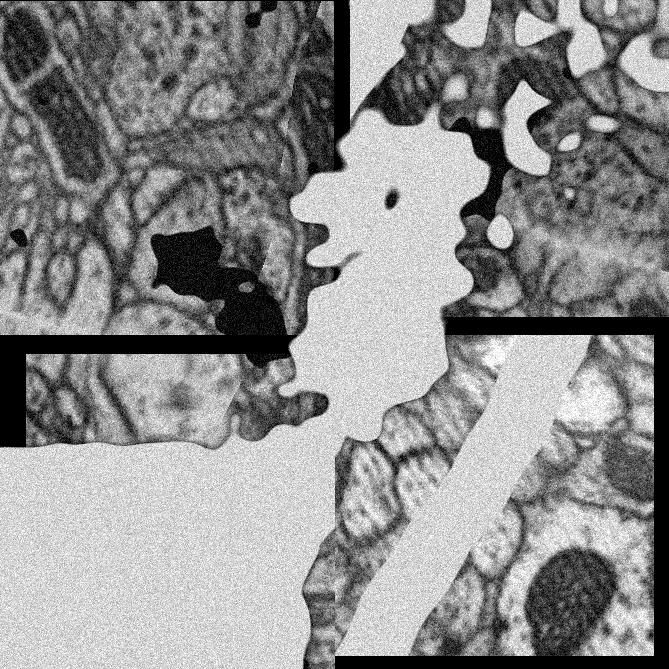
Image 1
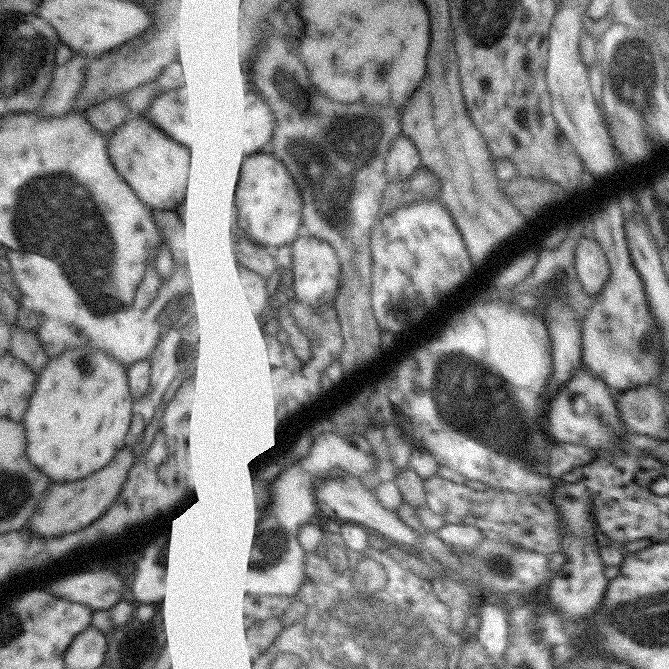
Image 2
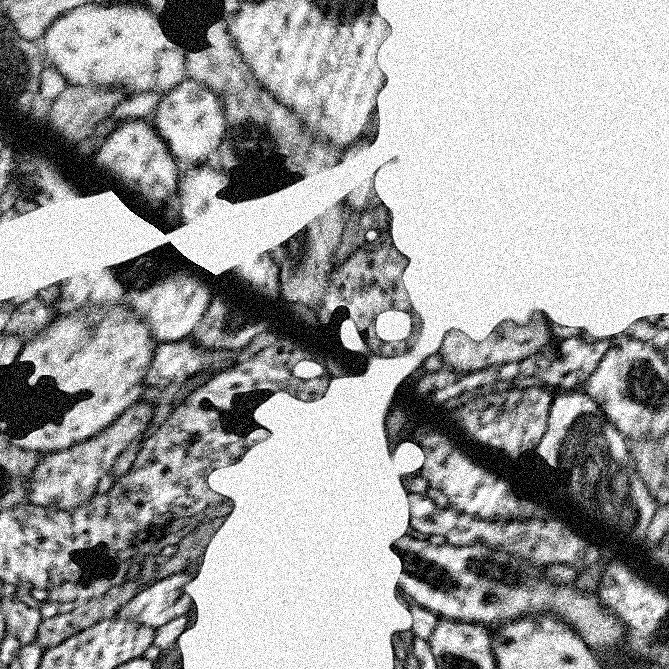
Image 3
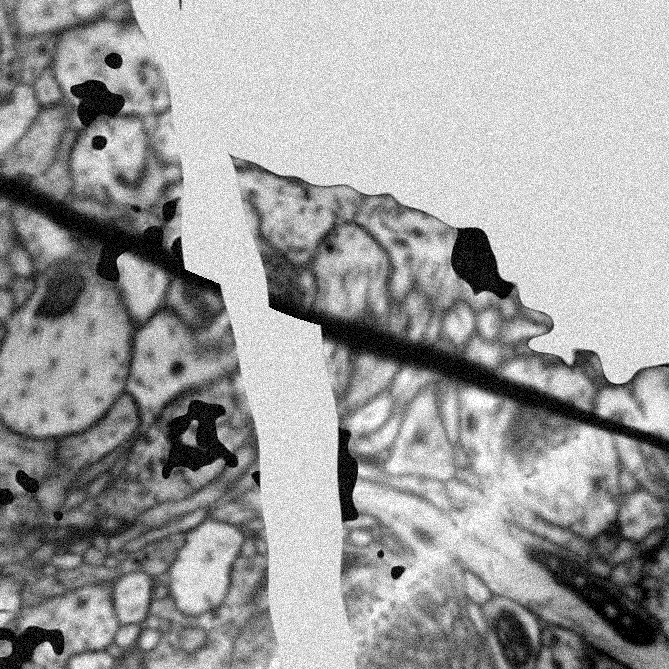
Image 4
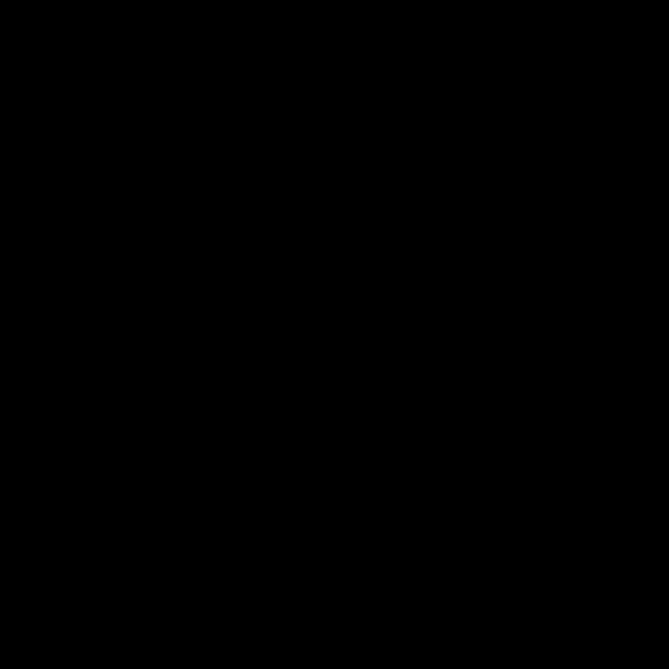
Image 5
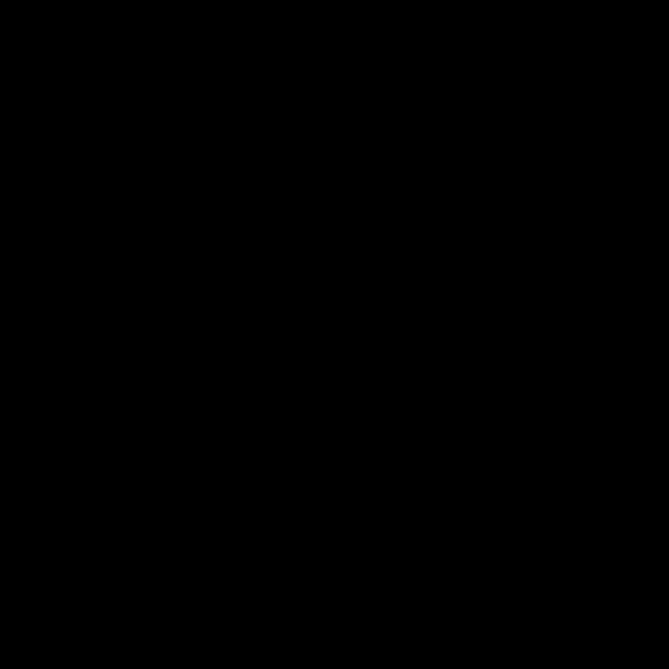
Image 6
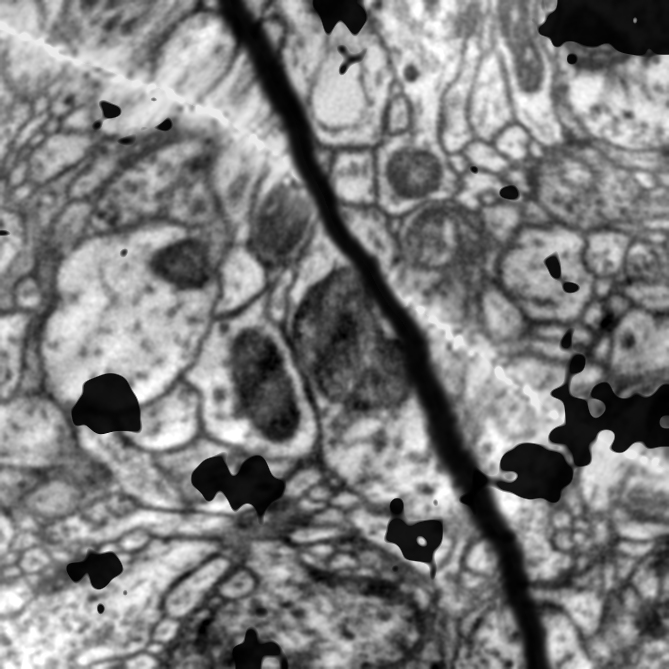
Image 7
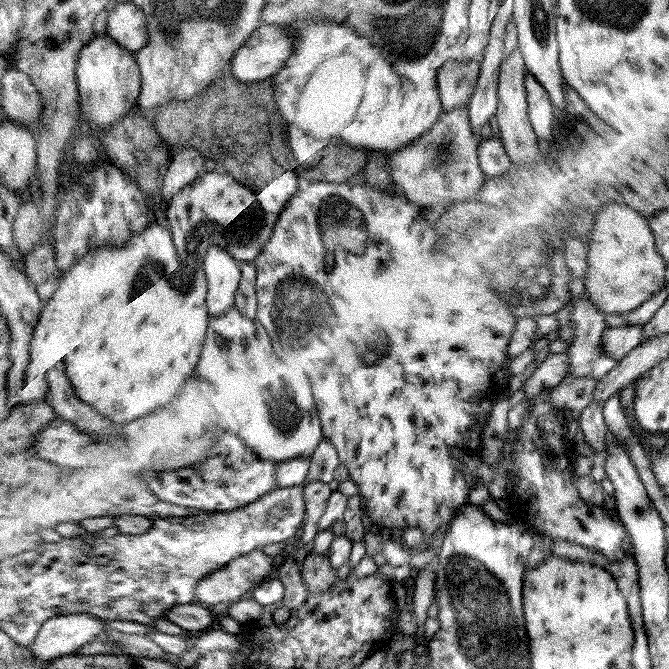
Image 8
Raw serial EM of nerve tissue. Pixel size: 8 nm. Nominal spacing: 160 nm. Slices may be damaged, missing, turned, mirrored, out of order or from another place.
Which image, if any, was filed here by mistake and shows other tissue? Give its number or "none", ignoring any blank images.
none

